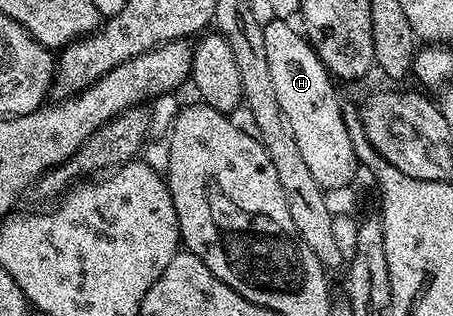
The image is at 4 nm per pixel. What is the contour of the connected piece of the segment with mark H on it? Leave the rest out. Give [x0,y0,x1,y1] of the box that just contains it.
[263,18,360,191]

